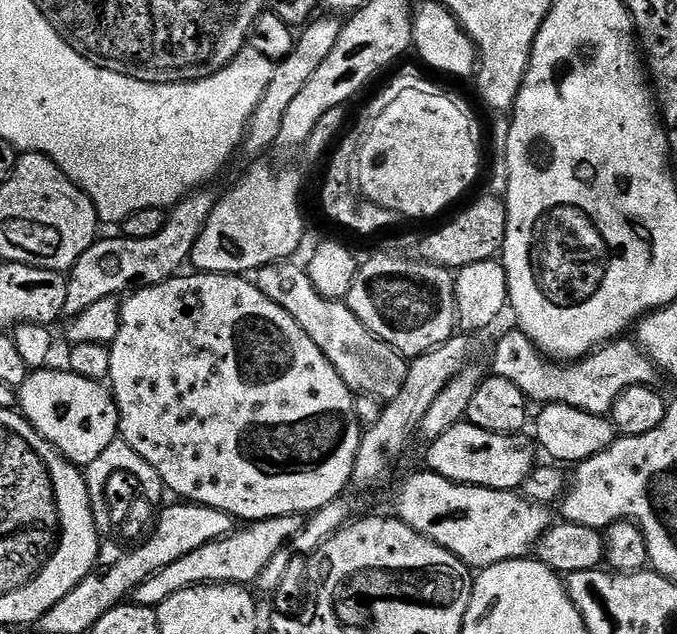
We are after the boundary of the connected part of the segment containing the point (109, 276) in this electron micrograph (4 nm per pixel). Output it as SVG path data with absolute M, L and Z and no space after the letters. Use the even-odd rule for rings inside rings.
M197 190L184 197L167 213L164 229L150 238L131 240L122 234L116 234L109 240L97 239L67 273L64 316L71 318L82 314L82 310L90 310L90 306L102 302L102 298L119 297L120 292L128 294L138 288L152 288L171 280L183 269L180 268L183 264L185 266L189 263L191 251L194 250L216 202L217 197L211 196L208 190Z

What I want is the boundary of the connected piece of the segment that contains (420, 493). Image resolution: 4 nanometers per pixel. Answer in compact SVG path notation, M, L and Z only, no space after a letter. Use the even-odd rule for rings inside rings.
M421 470L400 488L395 515L418 534L454 554L472 570L498 562L525 559L554 523L549 509L530 502L519 491L503 492L455 484L438 474Z

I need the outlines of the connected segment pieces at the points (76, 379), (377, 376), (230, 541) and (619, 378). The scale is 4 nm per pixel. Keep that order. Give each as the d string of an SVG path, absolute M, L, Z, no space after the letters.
M52 366L29 371L26 382L18 390L18 408L46 442L53 444L71 464L77 466L92 464L94 458L98 458L98 454L118 438L120 431L118 406L107 383L82 378L67 370L55 372Z
M281 262L264 265L254 272L254 283L270 302L282 306L306 334L326 354L330 366L338 370L338 378L346 382L353 394L372 396L381 402L390 402L406 382L409 361L401 356L391 345L382 338L375 336L352 313L344 300L327 300L314 290L314 284L308 277L307 271L295 262Z
M303 515L275 516L245 523L221 540L198 546L198 550L178 558L178 562L170 562L170 566L158 570L153 576L146 578L146 582L139 584L132 591L131 599L147 608L157 608L159 604L166 602L166 598L170 598L170 594L178 594L178 590L193 588L199 584L255 585L262 570L270 566L270 558L285 551L295 541L305 523Z
M511 330L496 344L496 349L492 352L491 375L506 378L506 382L512 382L518 386L518 390L527 396L533 405L543 406L546 404L565 404L574 406L578 410L586 410L586 414L595 416L608 416L611 413L614 402L626 390L634 386L643 384L645 386L655 385L658 377L658 369L652 360L644 352L643 348L632 338L621 338L613 340L610 344L605 344L603 348L598 348L594 352L588 353L581 360L571 362L557 362L544 355L537 349L536 343L526 334L519 330Z

